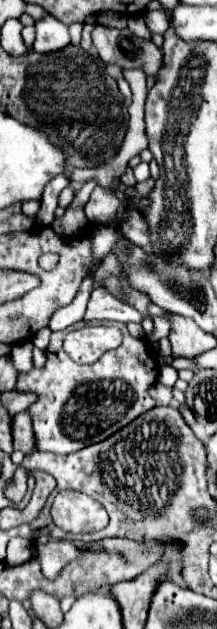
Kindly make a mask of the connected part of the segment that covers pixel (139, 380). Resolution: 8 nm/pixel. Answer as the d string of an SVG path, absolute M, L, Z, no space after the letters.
M126 324L118 326L124 336L122 344L106 352L92 366L80 366L68 358L62 342L70 330L60 330L52 332L50 344L46 348L46 364L18 376L16 392L32 392L38 396L36 402L28 406L36 450L52 454L70 454L82 450L90 444L106 440L136 416L156 406L156 400L152 400L148 394L148 388L158 376L156 358L152 356L148 342L134 340L128 334Z

